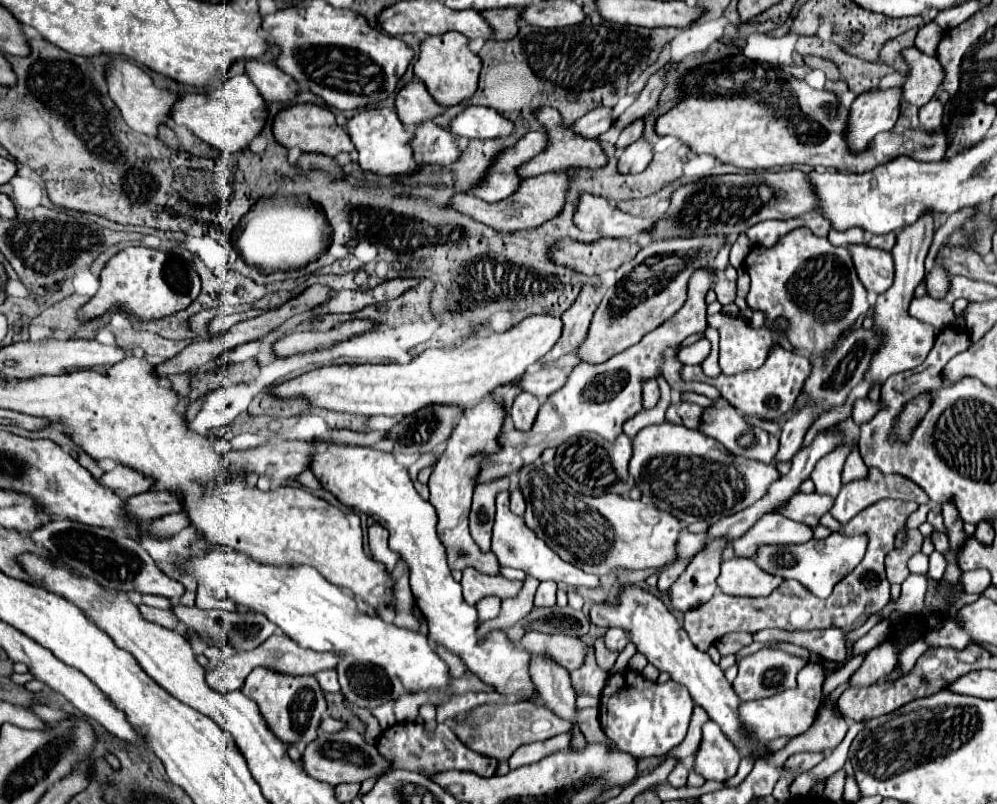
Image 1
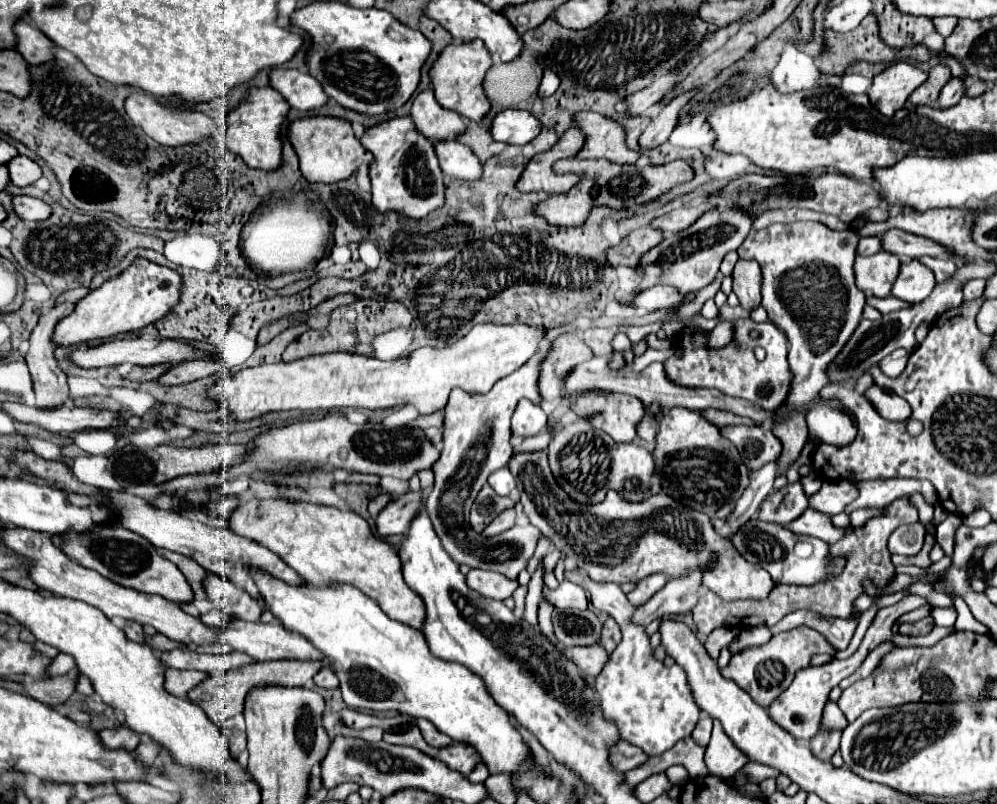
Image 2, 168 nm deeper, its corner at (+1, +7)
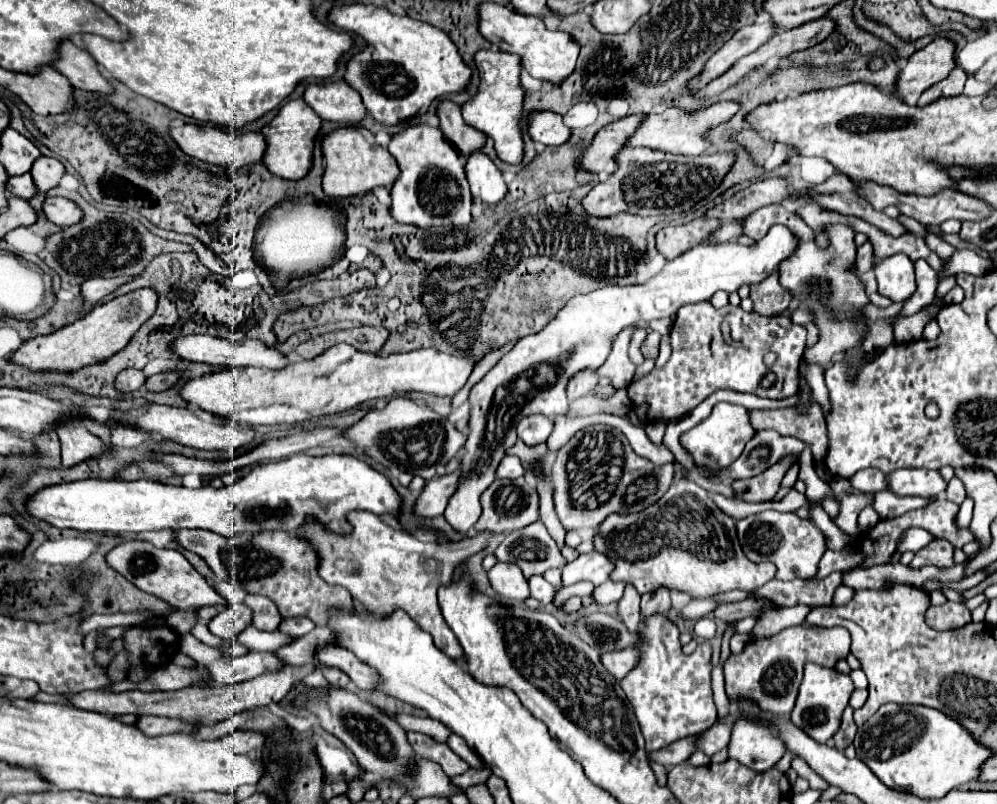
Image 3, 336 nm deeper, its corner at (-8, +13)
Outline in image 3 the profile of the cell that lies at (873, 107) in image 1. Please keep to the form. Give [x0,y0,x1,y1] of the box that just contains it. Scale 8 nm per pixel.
[897,38,955,96]

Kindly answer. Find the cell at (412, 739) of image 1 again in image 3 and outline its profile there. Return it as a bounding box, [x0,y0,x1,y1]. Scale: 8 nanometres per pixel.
[407,732,469,776]

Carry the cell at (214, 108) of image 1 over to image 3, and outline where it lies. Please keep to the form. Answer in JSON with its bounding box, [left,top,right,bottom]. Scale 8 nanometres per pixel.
[263,100,321,180]

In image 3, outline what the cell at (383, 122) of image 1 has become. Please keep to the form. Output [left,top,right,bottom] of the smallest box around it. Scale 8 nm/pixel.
[389,124,473,230]

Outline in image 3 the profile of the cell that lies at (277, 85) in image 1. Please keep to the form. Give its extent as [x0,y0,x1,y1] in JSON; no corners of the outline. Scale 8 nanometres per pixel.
[305,82,367,126]

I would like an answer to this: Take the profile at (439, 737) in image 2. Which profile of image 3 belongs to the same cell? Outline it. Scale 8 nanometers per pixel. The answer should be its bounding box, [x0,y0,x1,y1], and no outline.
[449,734,485,768]

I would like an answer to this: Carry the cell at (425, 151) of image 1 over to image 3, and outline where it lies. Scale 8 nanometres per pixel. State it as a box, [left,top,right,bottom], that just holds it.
[465,152,507,204]

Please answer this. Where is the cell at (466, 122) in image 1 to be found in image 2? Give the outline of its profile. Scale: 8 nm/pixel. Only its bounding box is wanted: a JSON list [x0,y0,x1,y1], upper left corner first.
[488,110,540,144]

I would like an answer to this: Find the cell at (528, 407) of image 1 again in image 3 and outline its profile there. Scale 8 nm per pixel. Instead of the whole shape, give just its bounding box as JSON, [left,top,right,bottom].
[517,414,553,446]

